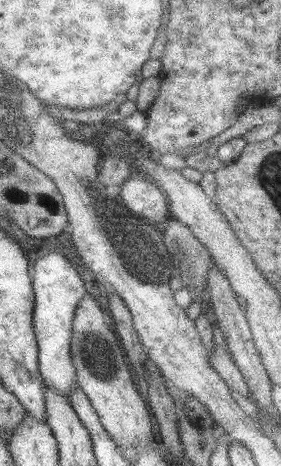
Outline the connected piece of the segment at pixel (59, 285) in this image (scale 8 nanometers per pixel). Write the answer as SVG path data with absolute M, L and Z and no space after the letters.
M53 252L41 258L37 264L33 264L33 270L35 270L34 290L36 294L34 326L38 336L40 371L46 386L71 398L74 386L78 386L79 383L78 370L71 351L71 340L73 340L75 313L79 309L79 303L85 297L87 288L85 288L81 274L59 252Z

